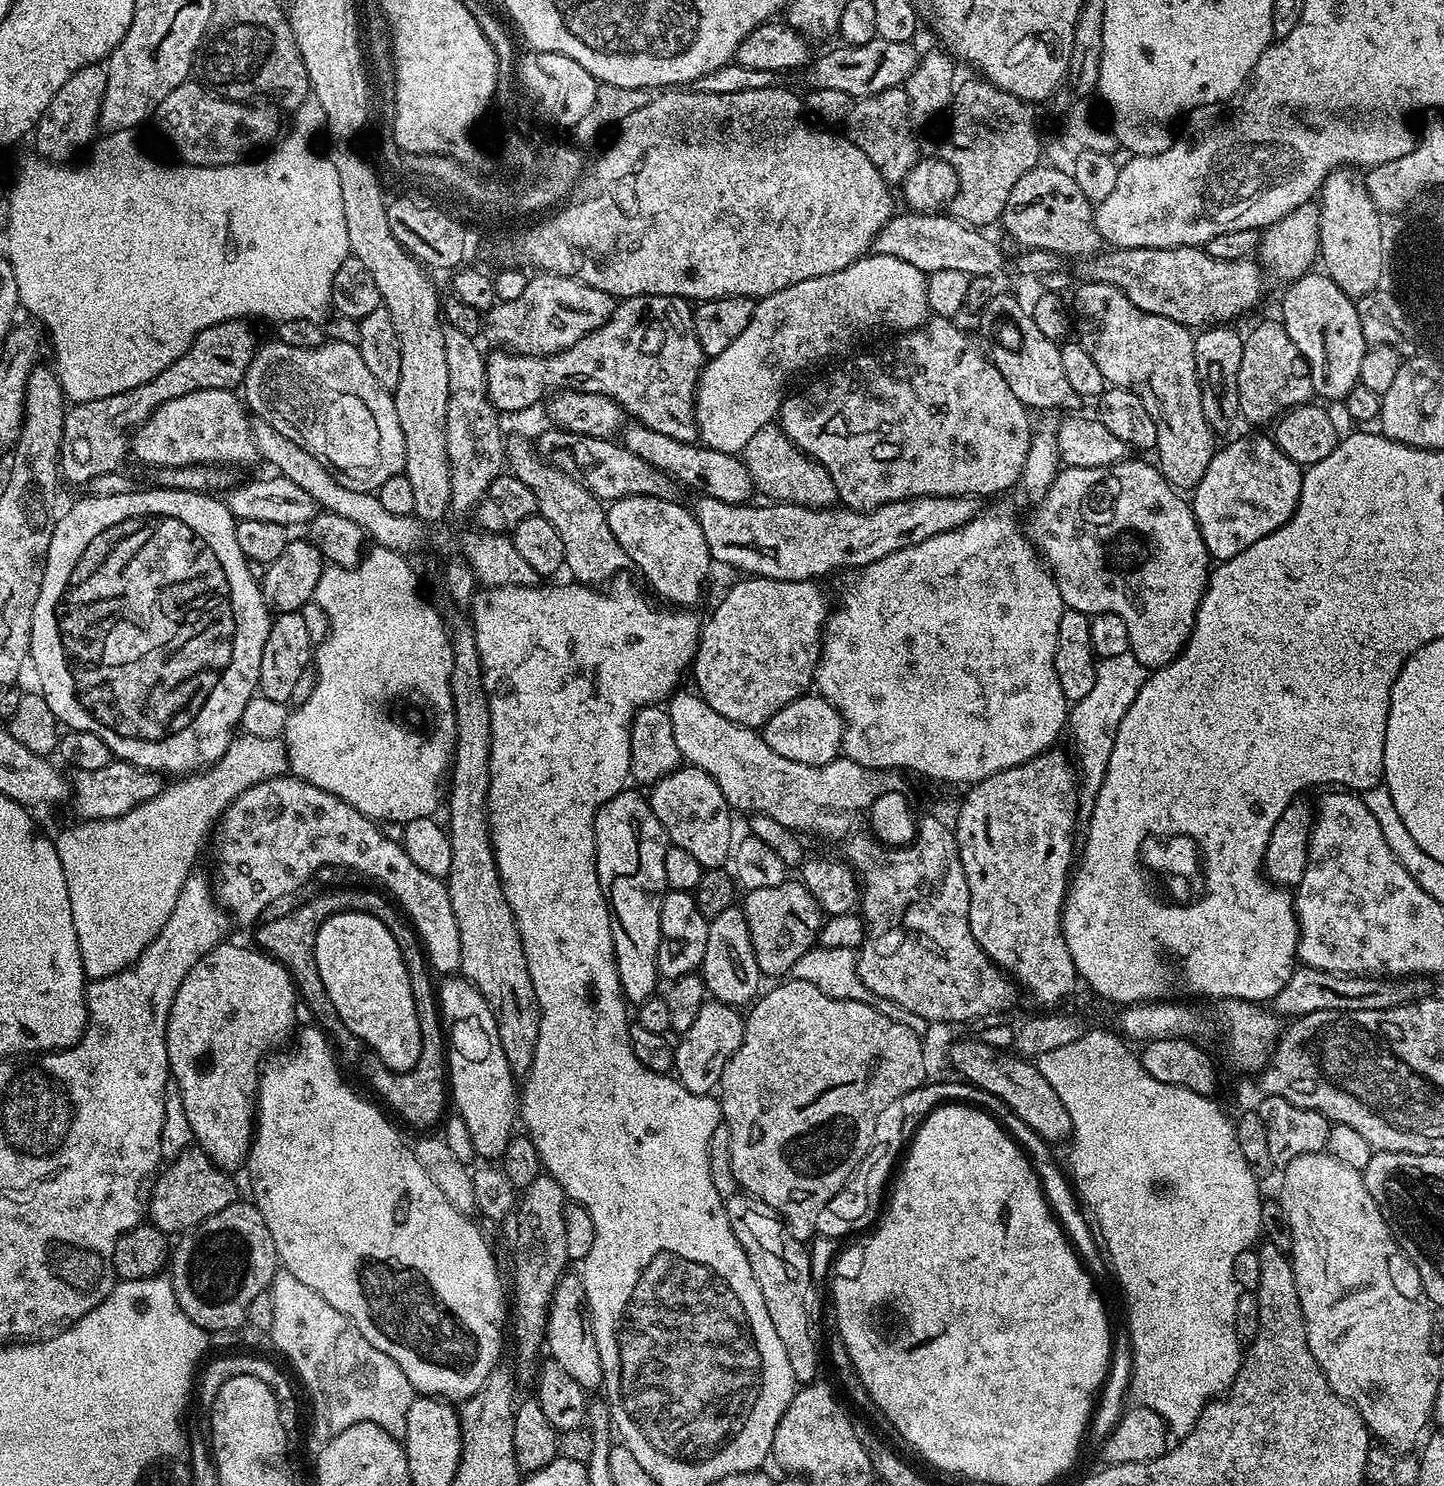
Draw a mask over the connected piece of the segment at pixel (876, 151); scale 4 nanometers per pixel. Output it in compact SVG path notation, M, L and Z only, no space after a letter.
M903 87L886 88L873 96L861 96L849 108L846 117L846 135L858 146L858 150L862 150L862 154L866 154L866 158L876 158L880 160L884 154L884 162L892 162L890 168L886 170L894 170L894 174L902 172L906 168L906 164L911 168L915 167L918 161L916 154L916 136L914 125L910 115L908 106L908 96L904 93Z

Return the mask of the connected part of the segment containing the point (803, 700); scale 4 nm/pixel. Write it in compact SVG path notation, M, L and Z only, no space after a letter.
M805 694L794 702L782 706L764 723L762 735L766 746L790 762L822 765L829 764L841 755L846 740L846 721L828 700L819 694Z

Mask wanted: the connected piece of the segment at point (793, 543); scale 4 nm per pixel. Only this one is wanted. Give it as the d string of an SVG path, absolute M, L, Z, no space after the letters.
M709 496L697 499L694 515L702 526L702 534L708 543L708 551L717 565L729 564L732 568L741 568L741 573L752 576L765 576L771 580L810 580L822 576L834 568L851 570L865 568L886 554L894 554L906 546L926 542L938 534L958 530L981 515L981 501L975 496L912 496L908 500L895 500L877 508L857 510L847 506L829 506L827 508L807 508L801 504L781 504L764 502L761 508L751 508L751 503L723 504Z

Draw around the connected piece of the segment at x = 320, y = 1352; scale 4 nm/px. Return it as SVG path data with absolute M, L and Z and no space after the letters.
M281 1271L270 1285L270 1295L274 1306L274 1322L270 1339L284 1351L284 1356L296 1367L308 1396L312 1399L312 1432L320 1442L332 1440L342 1430L355 1424L370 1422L382 1426L392 1436L403 1438L406 1434L406 1418L414 1399L411 1382L402 1374L398 1362L382 1350L370 1346L366 1338L353 1326L347 1316L343 1316L330 1302L326 1302L310 1286L302 1286L298 1278Z

